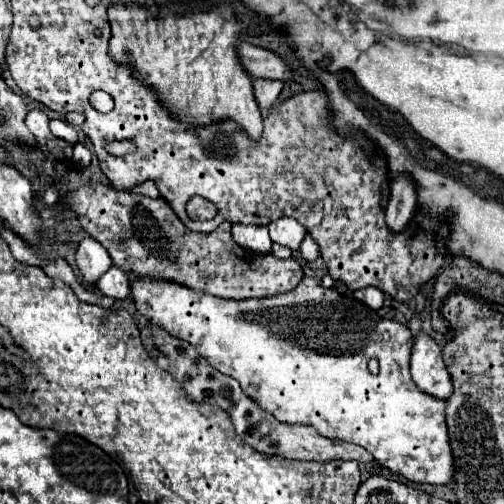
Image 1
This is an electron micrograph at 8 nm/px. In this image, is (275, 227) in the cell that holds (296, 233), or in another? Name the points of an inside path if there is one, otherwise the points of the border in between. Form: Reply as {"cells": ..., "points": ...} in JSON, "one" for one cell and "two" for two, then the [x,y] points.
{"cells":"one","points":[[281,234]]}

